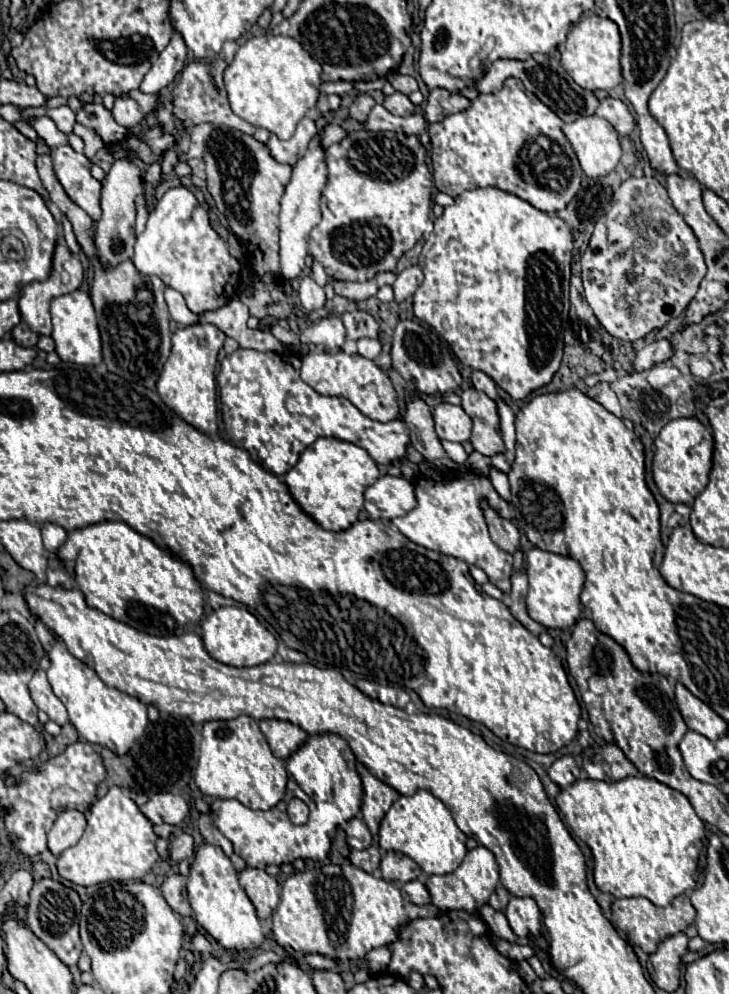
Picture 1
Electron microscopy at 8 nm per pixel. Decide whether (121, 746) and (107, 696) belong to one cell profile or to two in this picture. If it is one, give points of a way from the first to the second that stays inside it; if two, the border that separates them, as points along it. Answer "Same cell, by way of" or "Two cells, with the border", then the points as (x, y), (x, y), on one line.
Same cell, by way of (118, 723)

